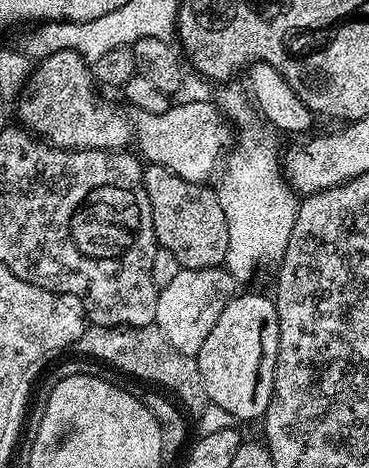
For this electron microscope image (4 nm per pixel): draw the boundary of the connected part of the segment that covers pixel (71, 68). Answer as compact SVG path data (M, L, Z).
M53 52L53 56L34 63L28 82L17 98L19 104L18 121L30 130L37 138L50 142L52 146L60 146L63 150L118 150L128 149L133 142L131 119L122 114L107 98L102 98L92 67L77 52Z

